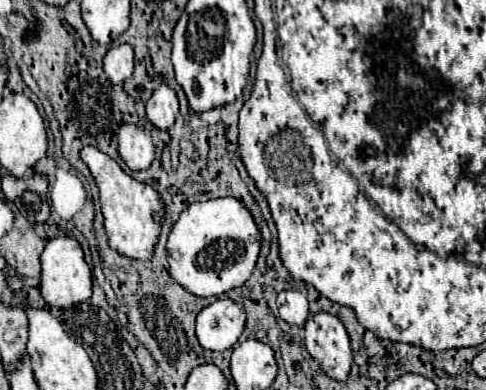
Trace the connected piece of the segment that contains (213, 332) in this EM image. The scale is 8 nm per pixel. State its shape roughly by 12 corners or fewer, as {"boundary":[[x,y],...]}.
{"boundary":[[217,299],[197,315],[203,349],[225,351],[245,327],[245,309]]}

